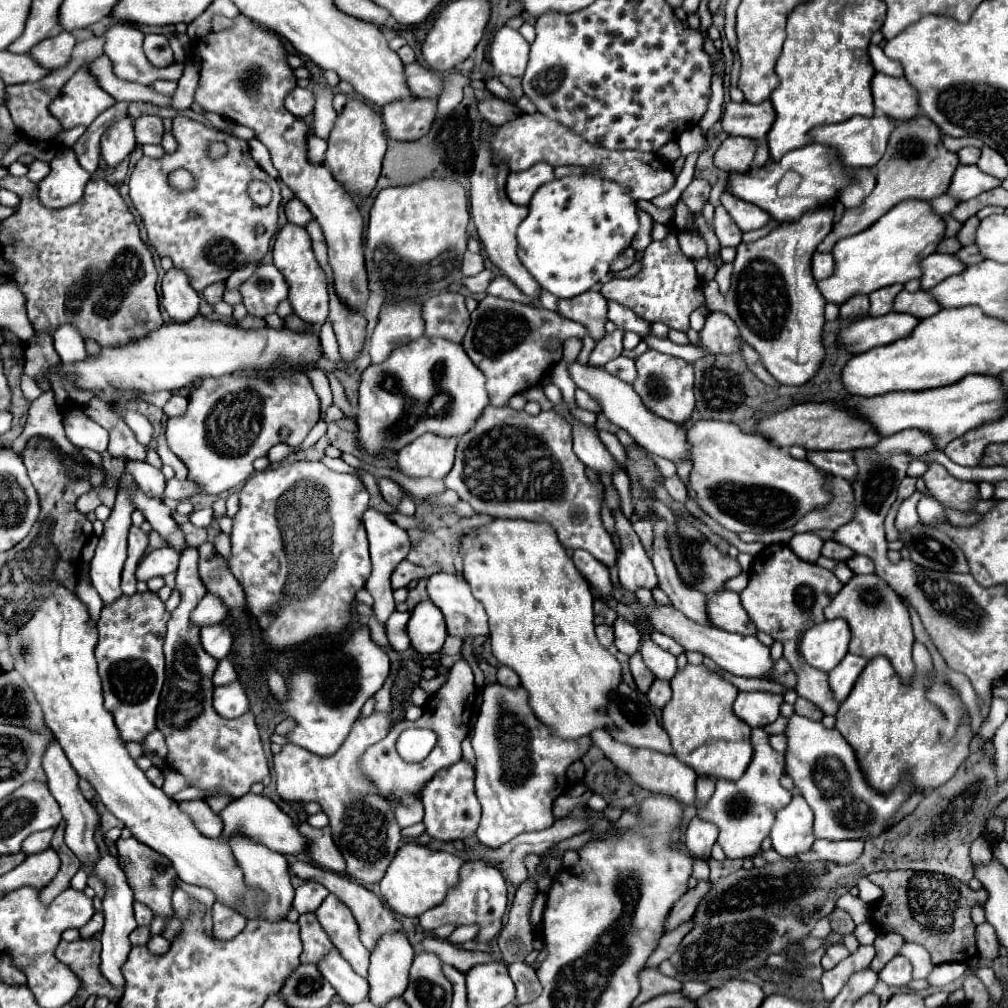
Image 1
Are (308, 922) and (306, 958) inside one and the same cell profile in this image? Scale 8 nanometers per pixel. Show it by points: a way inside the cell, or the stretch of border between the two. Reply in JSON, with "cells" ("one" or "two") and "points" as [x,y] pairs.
{"cells":"one","points":[[310,941]]}

